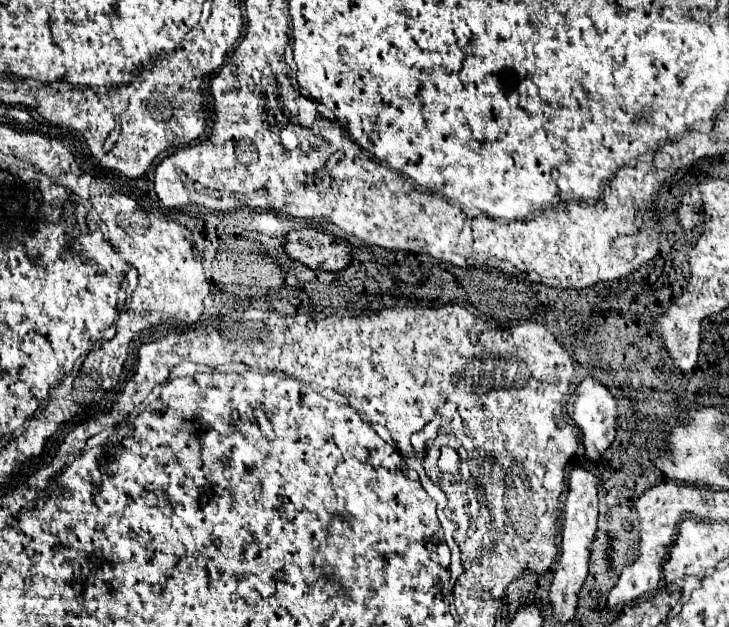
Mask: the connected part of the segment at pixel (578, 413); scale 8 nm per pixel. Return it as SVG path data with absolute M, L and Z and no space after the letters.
M586 378L570 394L568 404L566 404L566 410L568 410L568 416L574 420L574 424L582 432L582 444L586 448L586 456L590 460L594 460L594 462L600 460L602 452L608 450L608 446L614 442L614 434L616 434L618 410L616 410L616 400L610 394L610 390L604 384L600 384L598 380Z

